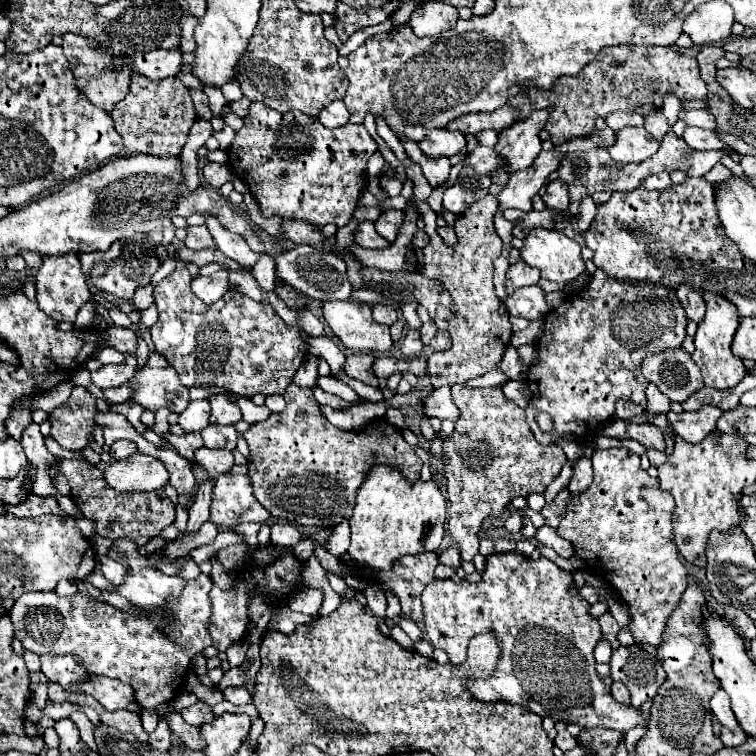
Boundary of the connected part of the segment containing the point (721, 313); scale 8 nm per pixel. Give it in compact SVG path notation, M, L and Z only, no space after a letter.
M706 292L704 302L706 302L706 316L704 316L702 324L698 324L698 332L694 338L696 350L692 352L692 358L700 366L704 386L710 386L716 390L734 388L746 376L746 368L744 368L742 360L730 352L730 344L732 344L734 332L738 330L738 322L740 322L738 312L726 298L714 296L712 292Z

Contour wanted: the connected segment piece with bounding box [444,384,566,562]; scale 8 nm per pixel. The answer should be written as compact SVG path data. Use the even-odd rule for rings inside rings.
M464 384L452 386L452 400L460 408L460 420L456 422L452 438L444 440L444 454L448 456L448 464L444 466L446 474L446 488L450 500L450 534L454 542L460 546L462 560L470 562L478 554L478 530L484 518L500 516L506 512L506 506L516 496L530 496L530 494L544 494L546 486L560 474L566 454L558 446L542 446L536 442L530 426L526 424L526 412L512 400L508 400L500 386L492 388L470 388Z

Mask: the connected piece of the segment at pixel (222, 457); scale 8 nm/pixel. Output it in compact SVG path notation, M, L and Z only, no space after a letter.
M206 446L194 450L194 462L198 466L204 466L204 470L208 472L210 478L218 478L220 474L228 472L232 466L234 466L234 458L232 458L232 452L226 450L226 448L216 448L216 450L210 450Z

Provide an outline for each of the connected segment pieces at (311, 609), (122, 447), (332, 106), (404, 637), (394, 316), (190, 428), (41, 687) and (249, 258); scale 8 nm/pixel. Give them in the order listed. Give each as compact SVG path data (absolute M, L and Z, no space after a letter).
M302 588L298 592L294 592L294 596L290 596L290 608L296 610L296 612L302 612L302 614L316 614L322 606L322 590L316 590L316 588Z
M114 440L112 446L110 446L110 454L112 454L114 460L124 460L126 456L134 454L136 450L138 450L136 444L130 442L130 440Z
M334 100L334 102L330 102L326 108L320 110L318 120L320 120L326 128L338 128L338 126L342 126L342 124L348 122L348 110L346 110L346 106L344 106L342 100Z
M394 626L394 628L392 628L392 632L390 632L390 636L392 636L392 640L396 640L402 648L412 650L412 640L408 638L408 634L406 634L400 626Z
M376 304L376 306L372 306L372 318L374 318L378 324L392 326L392 324L398 320L398 312L396 312L392 306Z
M194 400L188 404L188 408L178 416L178 424L186 434L202 432L210 422L210 404L208 400Z
M32 672L30 674L32 678L32 684L30 684L30 690L32 690L32 702L38 706L38 708L44 708L46 706L46 692L48 692L48 684L50 680L42 674L42 672Z
M206 216L206 226L218 246L218 250L228 256L230 260L242 264L246 270L252 270L254 264L258 262L258 256L254 256L254 252L250 252L248 244L242 240L242 236L232 234L230 230L222 228L222 224L218 224L218 220Z

